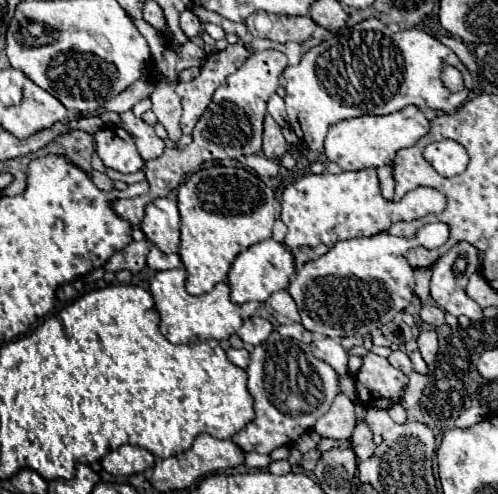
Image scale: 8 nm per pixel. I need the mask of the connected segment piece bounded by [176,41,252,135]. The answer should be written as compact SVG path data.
M234 43L228 45L224 51L214 51L206 57L202 71L196 79L184 83L178 81L176 83L176 93L182 99L182 133L184 135L192 135L192 129L196 125L196 121L200 119L200 115L204 113L204 109L208 107L212 93L216 91L216 87L236 69L242 67L242 63L252 55L252 51L242 43Z

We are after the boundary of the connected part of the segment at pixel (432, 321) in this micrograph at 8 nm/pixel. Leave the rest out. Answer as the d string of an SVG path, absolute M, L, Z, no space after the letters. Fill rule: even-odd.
M424 305L422 311L420 311L420 317L422 317L422 321L424 321L426 325L430 325L430 327L440 327L440 325L444 325L444 313L442 313L442 309L438 309L436 305Z

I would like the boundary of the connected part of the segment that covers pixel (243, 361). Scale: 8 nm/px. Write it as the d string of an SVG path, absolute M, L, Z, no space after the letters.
M228 349L228 359L230 359L234 365L246 369L248 363L250 363L250 353L248 353L246 349Z

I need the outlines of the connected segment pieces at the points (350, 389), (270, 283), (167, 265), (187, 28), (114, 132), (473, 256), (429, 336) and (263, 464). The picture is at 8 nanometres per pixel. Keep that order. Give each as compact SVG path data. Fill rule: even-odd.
M352 375L340 377L340 391L346 393L352 401L358 401L358 399L356 399L356 385L354 385L354 377L352 377Z
M272 237L266 241L254 243L244 253L240 253L230 267L230 273L228 273L228 285L232 287L230 299L234 303L246 303L246 301L264 303L272 293L288 287L290 277L294 273L296 273L294 257L284 243L278 243Z
M152 247L148 253L148 267L154 271L164 271L164 269L176 269L182 267L182 261L178 255L166 255L158 247Z
M186 9L180 15L180 27L188 35L188 39L194 39L194 37L198 37L202 33L202 23L200 23L200 19L190 9Z
M122 127L100 129L100 133L94 133L94 141L96 153L106 167L120 173L134 173L144 167L144 161L138 155L132 137Z
M460 241L456 243L450 253L442 255L436 261L436 267L432 267L432 281L430 281L430 295L436 301L436 305L440 305L444 311L452 313L454 317L466 315L468 319L482 319L482 309L466 295L466 285L468 285L468 277L472 273L476 273L480 267L480 259L478 259L478 249L474 245L468 245L468 241ZM464 257L464 265L458 265L458 259Z
M424 329L420 335L418 335L418 345L420 345L420 353L424 357L426 363L432 363L436 353L438 353L438 337L436 337L436 331L434 329Z
M248 453L246 455L246 461L244 461L244 465L258 467L258 469L266 469L268 463L270 463L270 457L268 455L262 455L262 453Z

